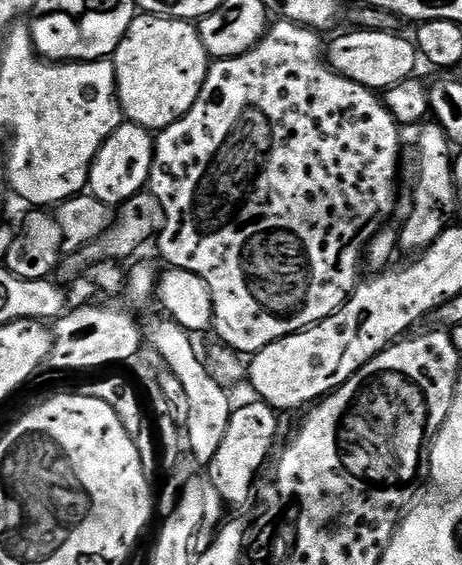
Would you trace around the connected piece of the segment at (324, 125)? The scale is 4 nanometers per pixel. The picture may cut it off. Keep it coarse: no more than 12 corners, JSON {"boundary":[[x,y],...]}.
{"boundary":[[276,19],[155,136],[164,265],[240,354],[320,324],[401,125]]}

